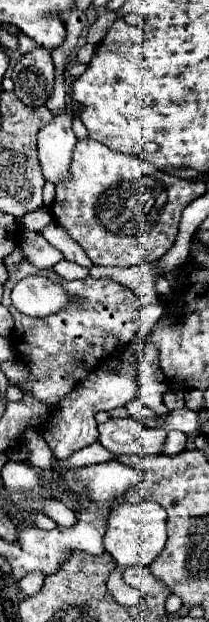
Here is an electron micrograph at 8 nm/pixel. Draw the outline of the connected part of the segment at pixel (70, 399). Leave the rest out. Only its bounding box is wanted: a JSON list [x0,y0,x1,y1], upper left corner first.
[44,347,142,459]

